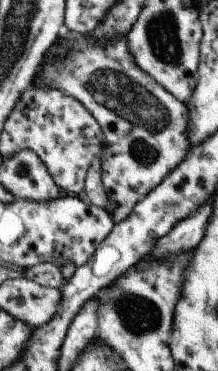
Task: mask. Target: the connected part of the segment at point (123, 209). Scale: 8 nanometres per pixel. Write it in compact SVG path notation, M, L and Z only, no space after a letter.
M62 31L59 37L55 40L57 47L63 50L63 54L57 60L50 60L49 62L41 62L41 66L38 67L34 74L33 80L31 81L31 87L42 88L45 90L60 90L67 96L72 96L77 99L87 110L90 115L96 120L99 128L102 132L102 141L104 143L103 150L100 154L101 163L101 175L100 181L103 190L107 197L107 204L105 210L110 216L110 219L114 224L120 223L123 219L129 216L129 213L133 210L133 207L151 190L154 189L161 181L168 175L181 161L185 158L186 152L191 148L189 142L189 127L187 124L187 107L182 102L179 102L170 92L162 89L154 79L148 74L145 74L139 67L134 63L132 54L127 46L125 36L116 36L111 41L108 38L102 38L97 40L81 34L75 31Z

